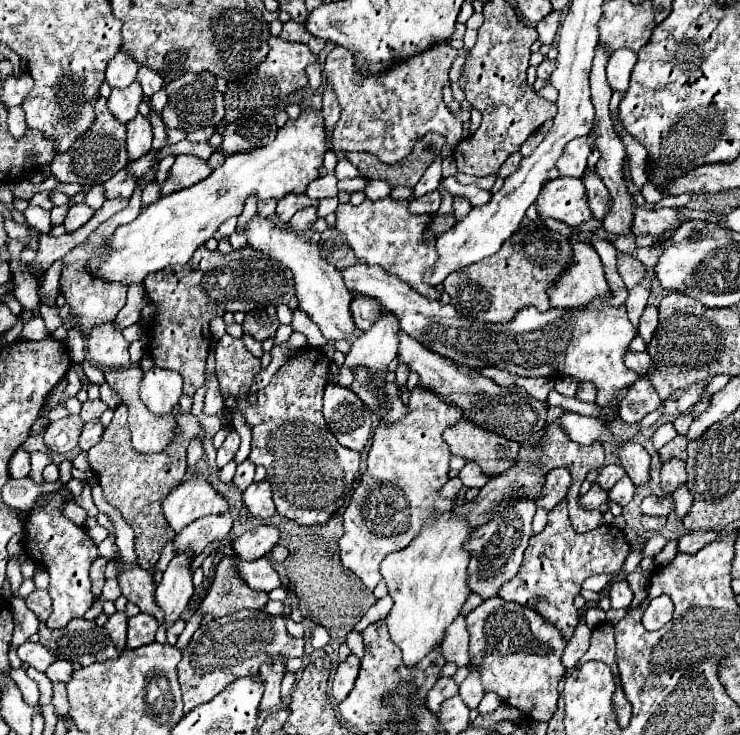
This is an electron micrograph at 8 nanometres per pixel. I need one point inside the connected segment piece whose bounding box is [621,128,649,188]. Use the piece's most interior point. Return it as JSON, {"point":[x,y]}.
{"point":[637,154]}

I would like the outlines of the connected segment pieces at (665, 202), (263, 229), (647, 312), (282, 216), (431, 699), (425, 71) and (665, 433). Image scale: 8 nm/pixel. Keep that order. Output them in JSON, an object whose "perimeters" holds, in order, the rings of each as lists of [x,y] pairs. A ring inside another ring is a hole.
{"perimeters":[[[[684,193],[679,196],[668,195],[655,204],[654,210],[664,207],[684,207],[691,199],[692,194]]],[[[259,214],[247,224],[245,236],[249,240],[249,246],[267,252],[269,256],[277,258],[281,264],[285,264],[295,278],[295,296],[299,298],[299,310],[303,310],[323,332],[327,340],[347,340],[351,342],[353,334],[357,332],[357,326],[351,316],[351,292],[343,284],[341,272],[331,266],[327,260],[321,258],[317,244],[303,240],[297,232],[291,232],[287,228],[279,228],[271,218],[261,218]]],[[[647,304],[641,318],[639,318],[639,336],[649,342],[653,332],[657,328],[657,306],[655,304]]],[[[285,196],[283,200],[279,200],[275,212],[281,222],[288,223],[295,212],[305,206],[313,206],[313,204],[315,204],[315,200],[311,200],[307,196]]],[[[439,678],[437,684],[433,686],[433,690],[427,694],[427,708],[435,714],[435,712],[439,712],[439,704],[447,698],[453,698],[455,694],[459,694],[459,686],[455,684],[455,680]]],[[[447,42],[427,48],[407,60],[401,60],[379,74],[365,74],[355,66],[351,50],[335,46],[325,60],[325,78],[335,88],[341,104],[341,118],[333,130],[335,152],[371,152],[385,164],[403,160],[415,140],[425,132],[437,132],[449,146],[463,140],[463,124],[443,102],[443,84],[449,80],[449,68],[457,58]]],[[[665,422],[665,424],[661,424],[657,430],[655,430],[655,434],[653,434],[653,446],[659,450],[661,446],[665,446],[671,438],[675,438],[677,436],[677,432],[675,432],[675,426],[671,424],[671,422]]]]}

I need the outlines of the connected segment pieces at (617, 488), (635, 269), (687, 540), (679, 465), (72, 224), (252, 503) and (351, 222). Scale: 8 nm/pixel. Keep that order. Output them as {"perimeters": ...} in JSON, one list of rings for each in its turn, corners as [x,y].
{"perimeters":[[[[625,474],[625,476],[609,490],[609,500],[611,500],[611,502],[617,502],[619,506],[627,506],[627,504],[633,500],[633,490],[635,490],[635,486],[633,486],[631,478]]],[[[619,252],[619,256],[617,256],[617,270],[629,290],[645,276],[643,264],[637,258],[633,258],[631,254],[623,254],[623,252]]],[[[689,532],[683,538],[679,538],[679,552],[687,552],[687,554],[695,554],[697,550],[701,550],[703,546],[707,546],[709,542],[713,542],[719,534],[717,532]]],[[[669,460],[661,468],[661,488],[665,494],[673,494],[677,486],[687,482],[687,472],[685,472],[685,462],[681,460]]],[[[85,202],[83,204],[73,204],[67,212],[65,222],[63,222],[65,232],[73,232],[73,230],[81,228],[91,216],[93,216],[93,208],[89,208]]],[[[267,480],[263,482],[253,482],[245,492],[243,492],[243,500],[247,510],[253,516],[261,516],[261,518],[269,518],[275,514],[275,504],[271,498],[271,484]]],[[[365,200],[359,206],[353,206],[351,202],[339,204],[335,210],[337,216],[337,230],[345,234],[349,246],[353,248],[355,256],[365,264],[377,264],[385,268],[385,272],[391,272],[411,284],[421,296],[429,300],[439,300],[439,294],[435,288],[427,288],[423,284],[423,272],[427,270],[427,264],[435,264],[435,240],[425,242],[425,230],[431,222],[429,214],[411,214],[407,210],[409,200]]]]}

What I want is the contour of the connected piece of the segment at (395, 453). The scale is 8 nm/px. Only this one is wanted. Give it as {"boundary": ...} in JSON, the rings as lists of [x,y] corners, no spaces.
{"boundary":[[[415,386],[409,398],[409,416],[403,422],[389,428],[385,424],[377,426],[373,444],[367,456],[367,472],[361,476],[359,486],[351,494],[351,504],[345,510],[345,534],[339,540],[341,562],[355,576],[359,576],[369,590],[373,590],[381,580],[381,572],[379,572],[381,560],[393,550],[403,550],[419,534],[421,526],[429,520],[429,514],[433,508],[449,508],[447,500],[439,500],[439,496],[435,496],[435,492],[447,480],[449,458],[451,458],[451,452],[441,434],[447,426],[455,424],[459,416],[461,416],[459,406],[453,408],[451,404],[445,402],[443,396],[435,394],[433,390]]]}

